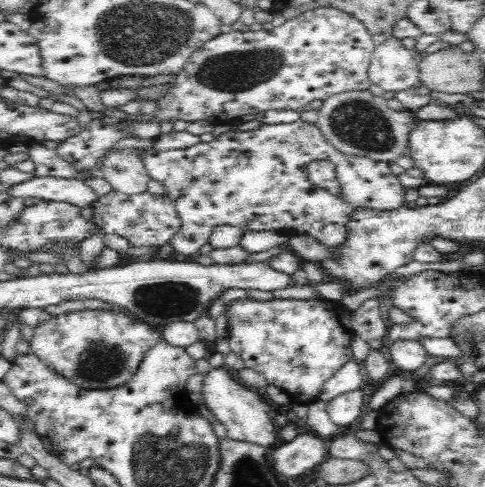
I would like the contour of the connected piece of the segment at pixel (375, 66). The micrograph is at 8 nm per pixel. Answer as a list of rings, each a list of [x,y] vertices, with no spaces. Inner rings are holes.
[[[394,35],[376,45],[369,62],[372,83],[385,91],[400,92],[420,82],[419,64],[413,60],[411,49],[405,48]]]

